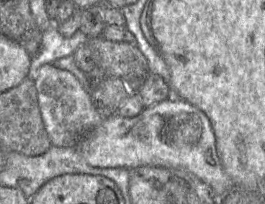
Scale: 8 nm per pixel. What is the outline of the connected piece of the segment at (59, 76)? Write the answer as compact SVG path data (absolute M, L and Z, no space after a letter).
M44 64L39 68L34 81L42 119L52 145L75 146L83 135L104 120L93 105L90 92L82 87L70 71L57 68L53 64Z

